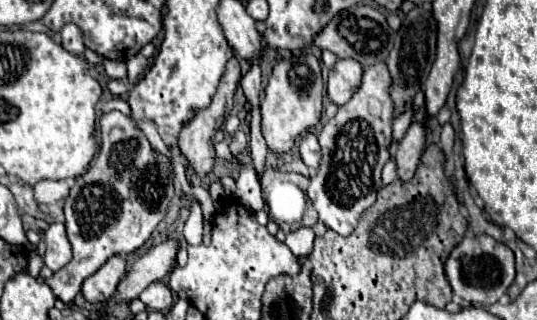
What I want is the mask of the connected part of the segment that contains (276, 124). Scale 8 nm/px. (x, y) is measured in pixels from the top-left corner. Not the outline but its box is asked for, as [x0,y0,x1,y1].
[261,55,323,153]

